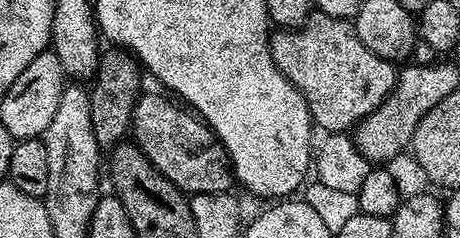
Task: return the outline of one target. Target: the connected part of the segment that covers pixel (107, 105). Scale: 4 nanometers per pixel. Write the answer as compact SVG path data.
M121 49L109 50L101 52L96 74L92 79L94 87L89 88L92 133L96 133L96 141L102 149L113 149L127 138L132 127L134 102L143 90L142 75L144 76L143 68L130 52Z

